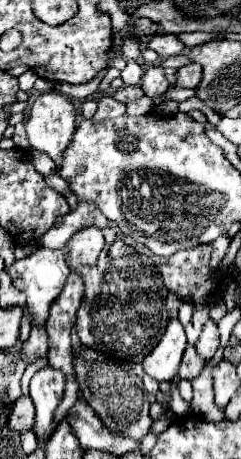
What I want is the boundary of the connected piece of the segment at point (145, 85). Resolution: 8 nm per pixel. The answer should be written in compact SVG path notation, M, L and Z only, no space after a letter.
M154 64L150 68L146 68L144 76L142 76L142 90L148 98L156 98L162 96L168 90L168 80L164 78L164 68Z

